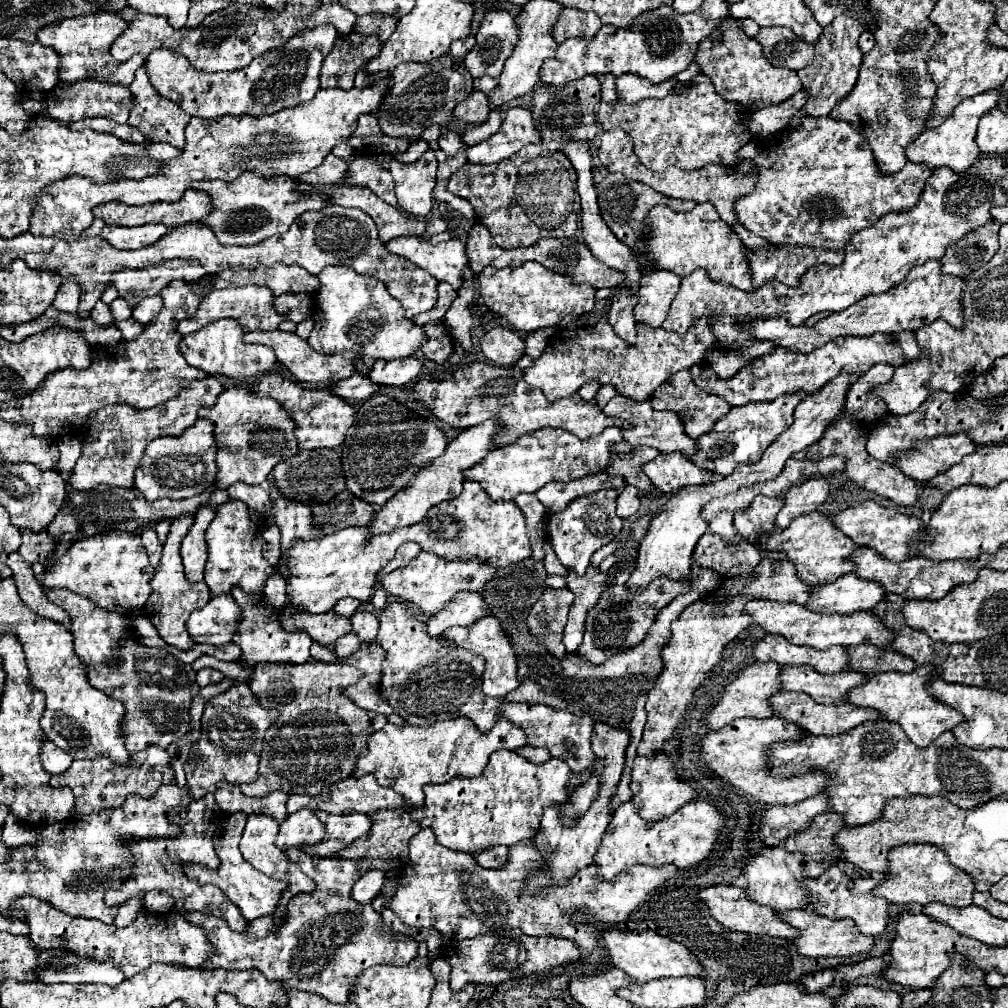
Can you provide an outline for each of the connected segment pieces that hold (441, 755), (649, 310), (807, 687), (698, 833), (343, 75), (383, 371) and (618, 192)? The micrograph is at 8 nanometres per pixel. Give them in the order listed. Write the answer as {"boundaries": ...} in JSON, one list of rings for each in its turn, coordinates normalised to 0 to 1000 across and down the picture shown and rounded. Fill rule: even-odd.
{"boundaries":[[[[450,712],[442,716],[433,716],[427,720],[391,720],[383,718],[379,724],[365,730],[365,748],[353,756],[349,770],[357,772],[361,768],[371,768],[377,780],[389,782],[409,800],[421,800],[421,778],[440,778],[452,770],[470,772],[478,768],[478,762],[484,758],[484,752],[492,744],[514,744],[522,738],[520,726],[506,718],[502,712],[494,712],[492,720],[476,728],[464,712]]],[[[647,268],[643,272],[637,272],[633,302],[629,306],[631,317],[647,325],[657,323],[673,286],[675,274],[663,268]]],[[[774,661],[774,683],[802,688],[812,698],[837,696],[837,690],[853,677],[857,677],[857,669],[845,665],[831,669],[812,669],[804,661]]],[[[688,794],[673,802],[667,810],[641,815],[635,812],[625,796],[619,796],[611,802],[609,812],[603,823],[597,829],[597,837],[589,849],[589,859],[593,861],[595,873],[607,873],[625,859],[661,859],[669,857],[671,861],[685,861],[696,855],[708,841],[714,821],[720,817],[720,810],[714,808],[706,798],[698,794]]],[[[335,36],[329,52],[323,56],[317,71],[319,87],[339,87],[347,89],[351,85],[351,75],[359,63],[373,58],[379,42],[373,36]],[[355,52],[355,56],[353,56]]],[[[413,355],[397,357],[375,357],[367,369],[367,377],[377,383],[401,383],[411,379],[419,369],[419,359]]],[[[603,173],[591,185],[591,188],[593,188],[593,204],[595,204],[595,212],[597,212],[599,220],[609,230],[609,234],[625,246],[629,246],[629,242],[633,240],[633,234],[639,226],[639,216],[641,216],[645,206],[649,206],[653,202],[661,202],[669,210],[681,210],[681,208],[687,208],[690,204],[690,200],[687,200],[687,198],[683,198],[683,200],[681,198],[663,198],[661,194],[655,194],[647,187],[643,187],[641,183],[623,179],[619,173]]]]}

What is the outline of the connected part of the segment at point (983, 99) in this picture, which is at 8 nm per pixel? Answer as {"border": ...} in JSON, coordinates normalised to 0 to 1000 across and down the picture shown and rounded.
{"border":[[[982,89],[982,91],[976,91],[976,93],[970,93],[966,97],[958,97],[948,109],[946,109],[946,115],[942,115],[935,125],[927,127],[927,129],[919,129],[915,131],[901,147],[899,147],[899,157],[901,161],[911,161],[911,163],[917,163],[919,167],[933,167],[933,165],[938,165],[946,171],[956,171],[960,169],[972,155],[972,147],[968,143],[968,127],[970,127],[970,119],[982,109],[988,105],[990,101],[990,89]]]}

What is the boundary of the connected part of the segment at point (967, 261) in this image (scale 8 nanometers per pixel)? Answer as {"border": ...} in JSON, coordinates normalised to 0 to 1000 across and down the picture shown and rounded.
{"border":[[[982,216],[976,224],[960,230],[960,234],[950,238],[948,242],[942,242],[937,256],[933,258],[933,268],[942,274],[958,276],[968,266],[974,266],[990,250],[992,224],[992,220]]]}

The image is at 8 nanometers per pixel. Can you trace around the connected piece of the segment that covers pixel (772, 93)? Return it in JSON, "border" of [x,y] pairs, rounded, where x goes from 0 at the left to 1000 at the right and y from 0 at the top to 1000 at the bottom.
{"border":[[[722,16],[722,20],[718,20],[718,24],[710,28],[710,32],[706,32],[706,36],[700,36],[698,44],[694,44],[694,48],[690,50],[688,62],[694,65],[696,73],[706,79],[710,91],[718,99],[732,101],[742,111],[750,111],[760,105],[772,105],[786,97],[792,89],[796,89],[792,73],[762,63],[756,54],[756,46],[748,38],[742,38],[726,16]]]}

